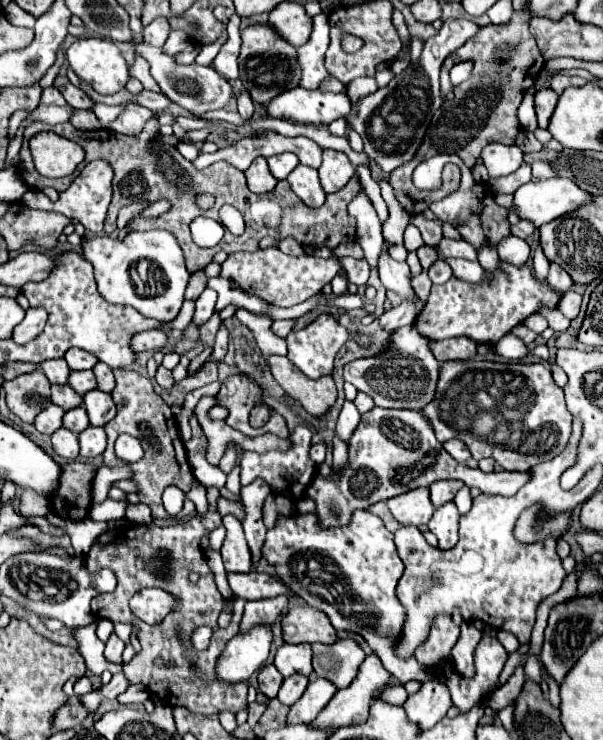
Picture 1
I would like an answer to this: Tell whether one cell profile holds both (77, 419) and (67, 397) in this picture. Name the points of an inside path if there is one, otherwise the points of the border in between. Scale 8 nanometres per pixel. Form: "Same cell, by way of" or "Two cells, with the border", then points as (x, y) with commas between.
Two cells, with the border (65, 412), (69, 411), (70, 409), (74, 409), (74, 407), (78, 407), (78, 405), (83, 404)

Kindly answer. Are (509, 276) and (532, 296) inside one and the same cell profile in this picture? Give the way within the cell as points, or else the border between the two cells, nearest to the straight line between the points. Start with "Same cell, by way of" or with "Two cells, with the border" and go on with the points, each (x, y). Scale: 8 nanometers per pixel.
Same cell, by way of (523, 284)

